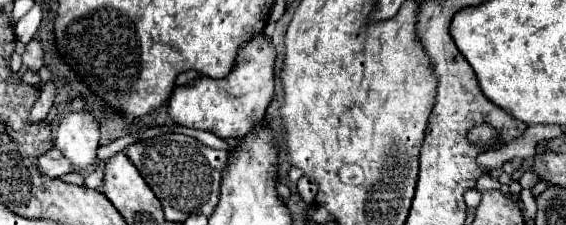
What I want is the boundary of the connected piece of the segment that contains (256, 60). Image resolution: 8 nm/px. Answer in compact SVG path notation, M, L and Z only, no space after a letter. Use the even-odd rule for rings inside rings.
M257 33L251 41L239 47L235 67L227 77L197 77L183 87L175 87L169 101L169 115L183 127L211 131L221 139L243 139L257 123L263 121L265 109L273 99L275 57L277 53L271 39L263 33Z

